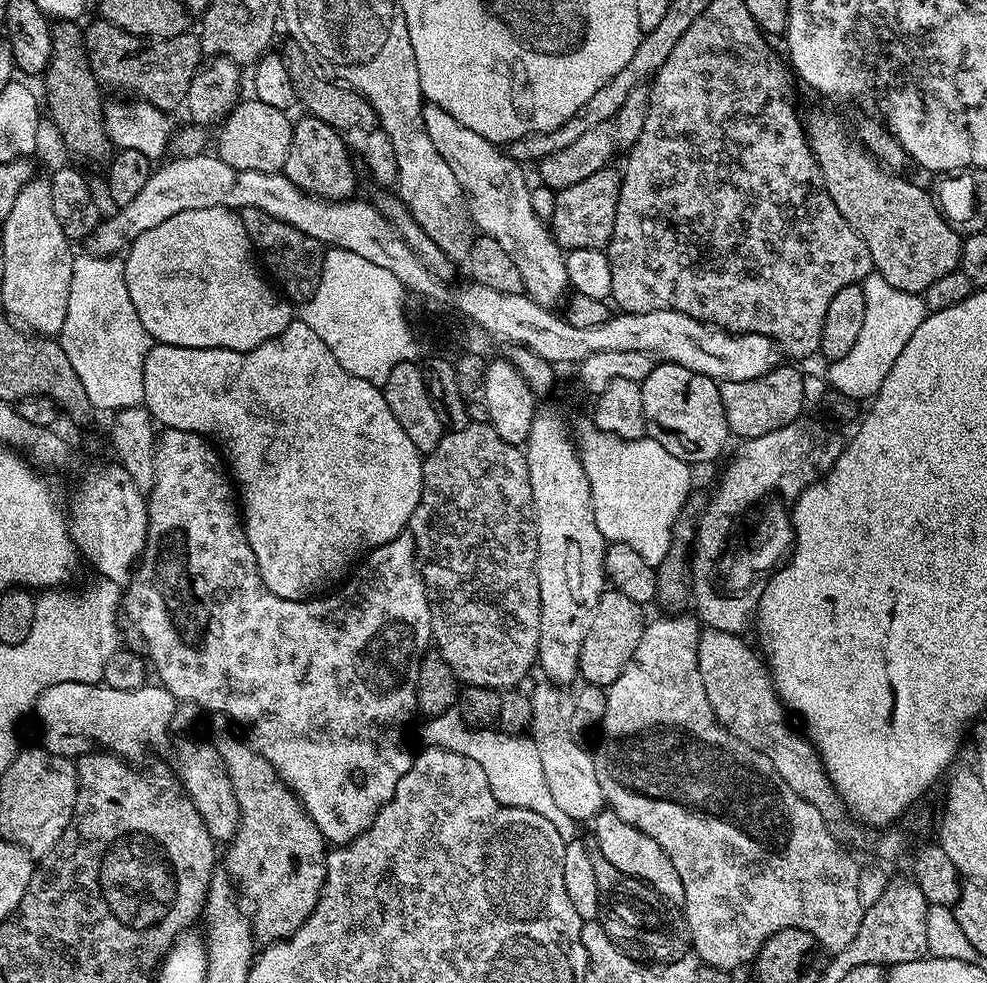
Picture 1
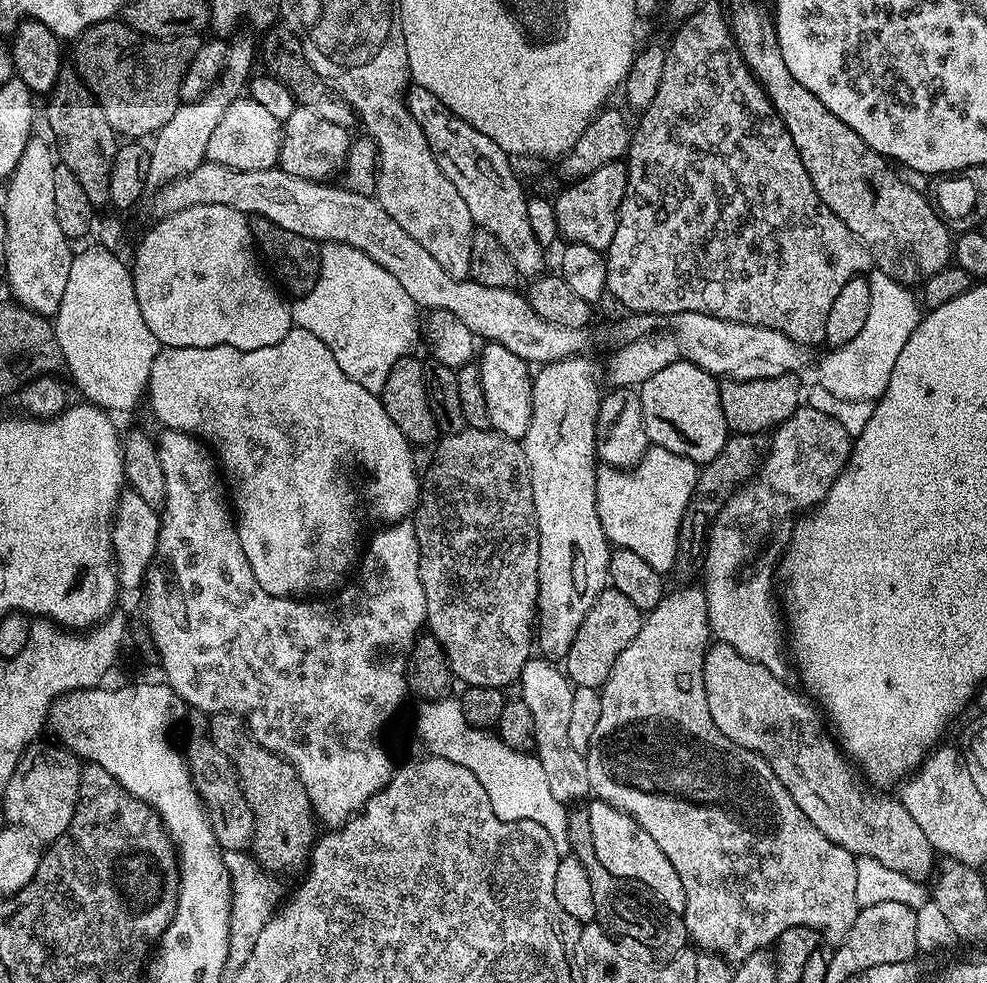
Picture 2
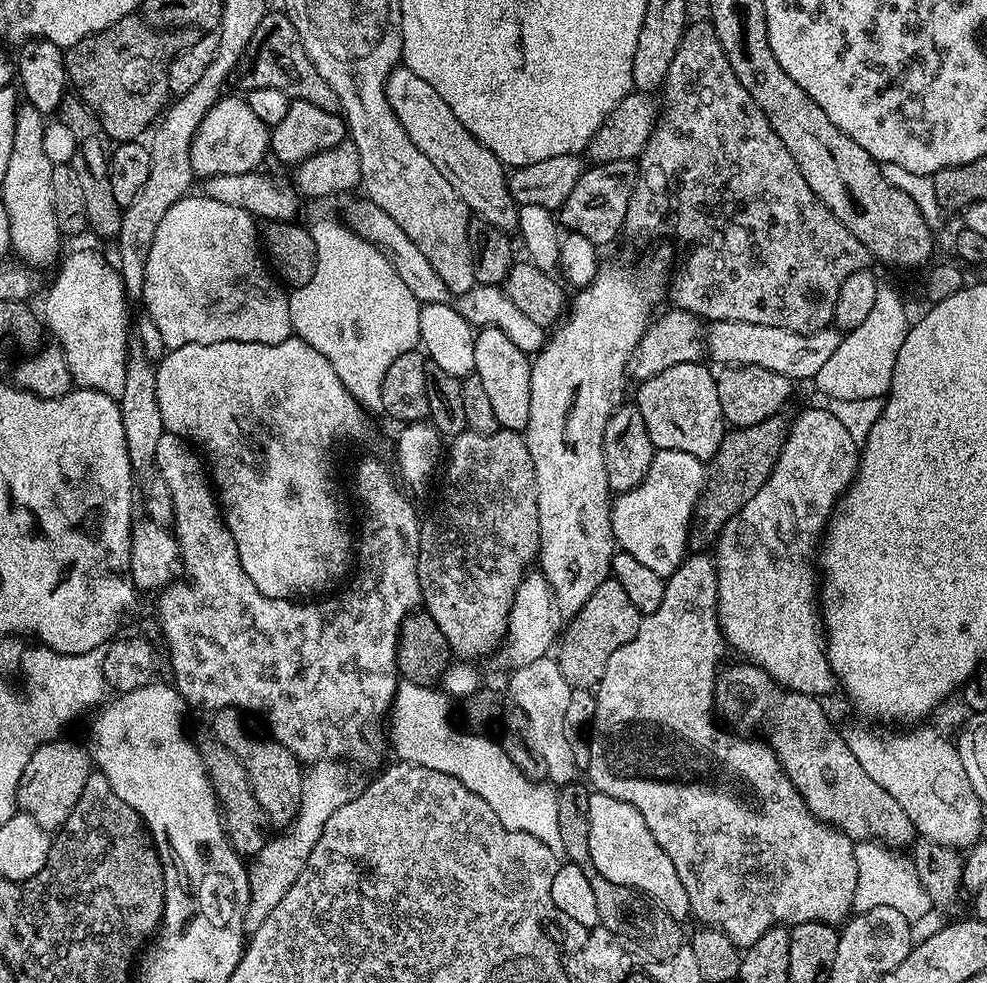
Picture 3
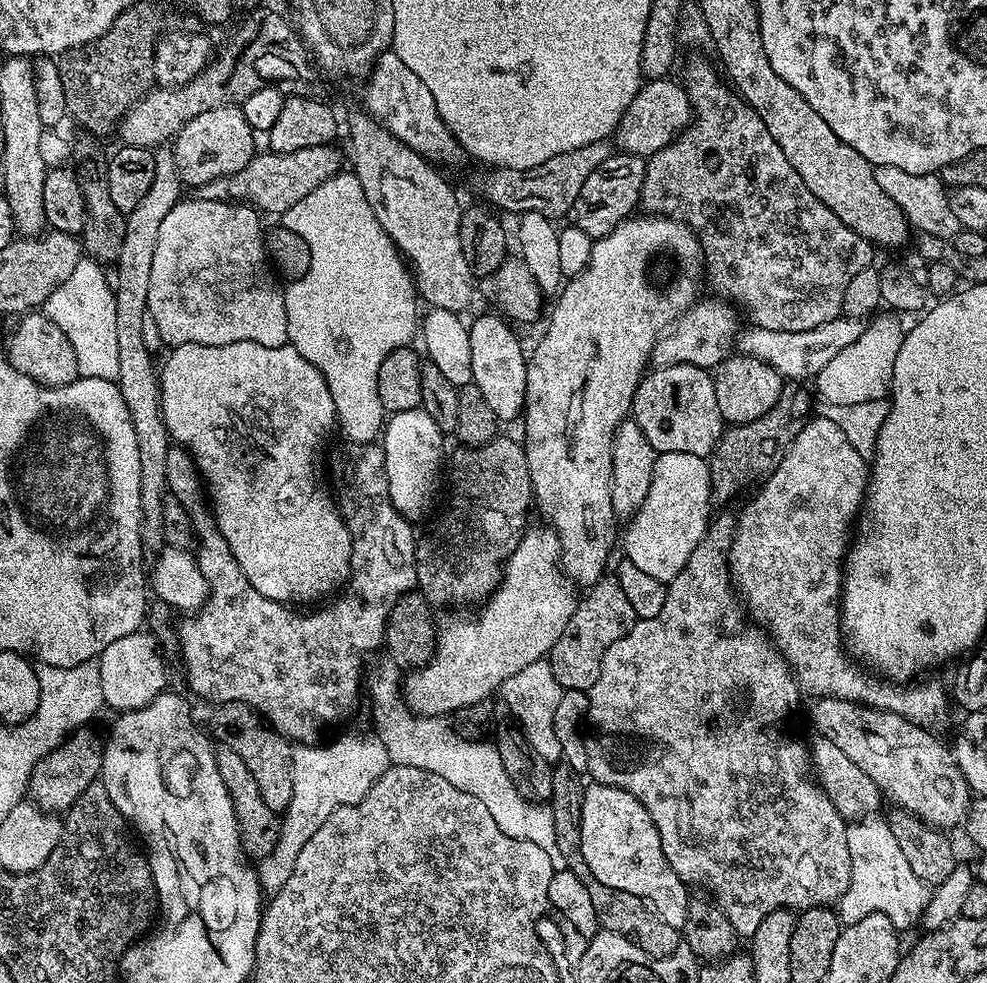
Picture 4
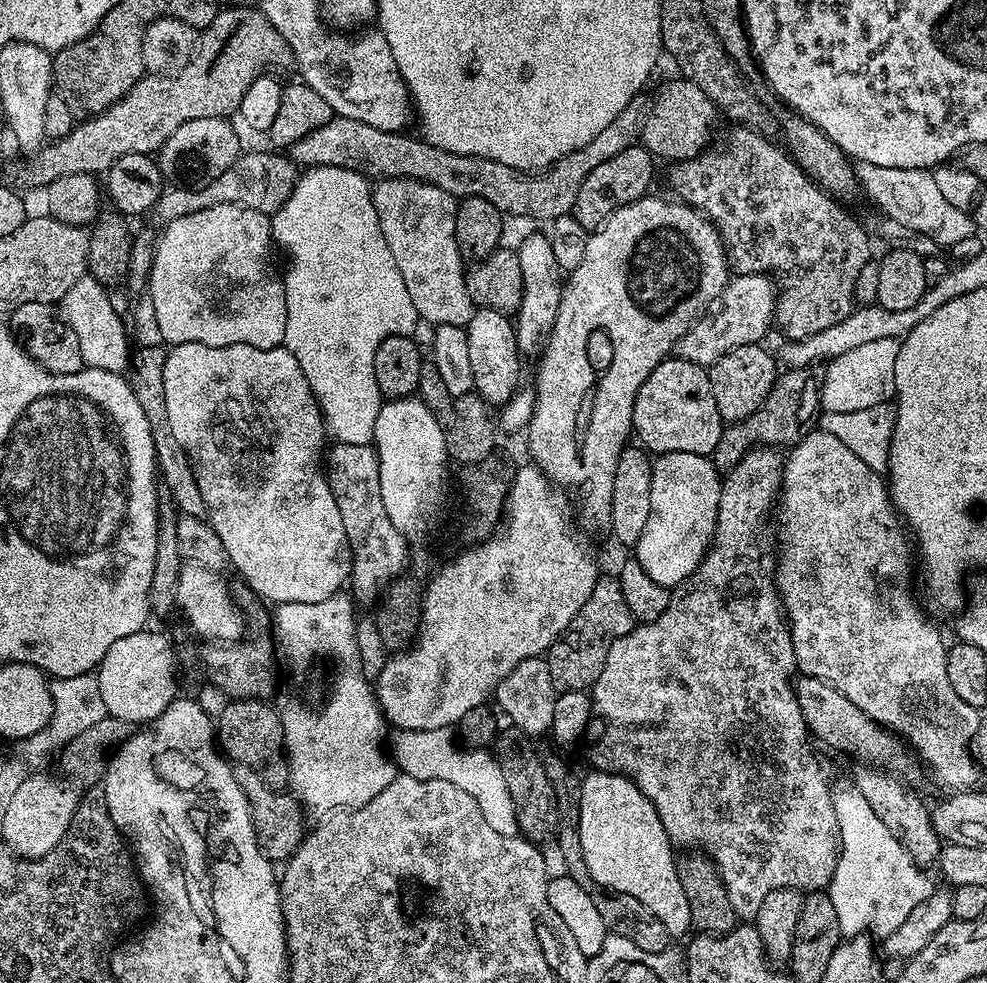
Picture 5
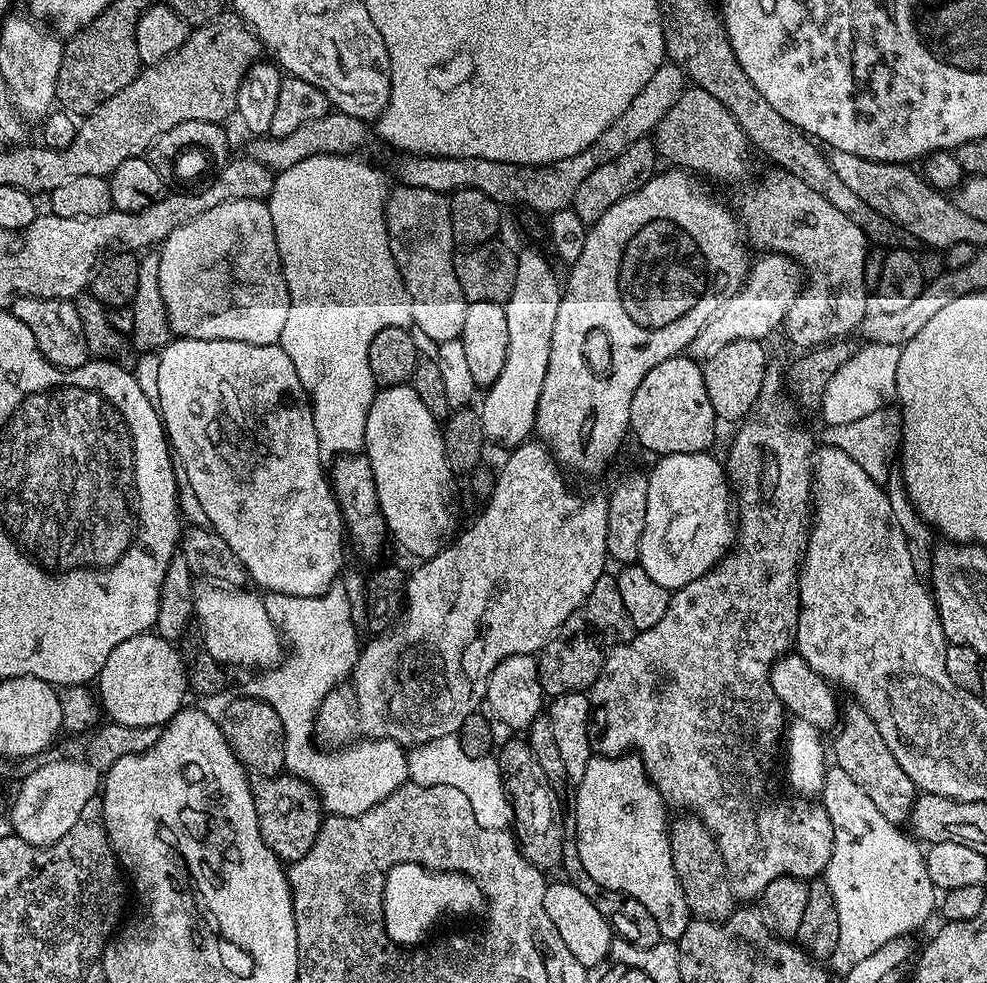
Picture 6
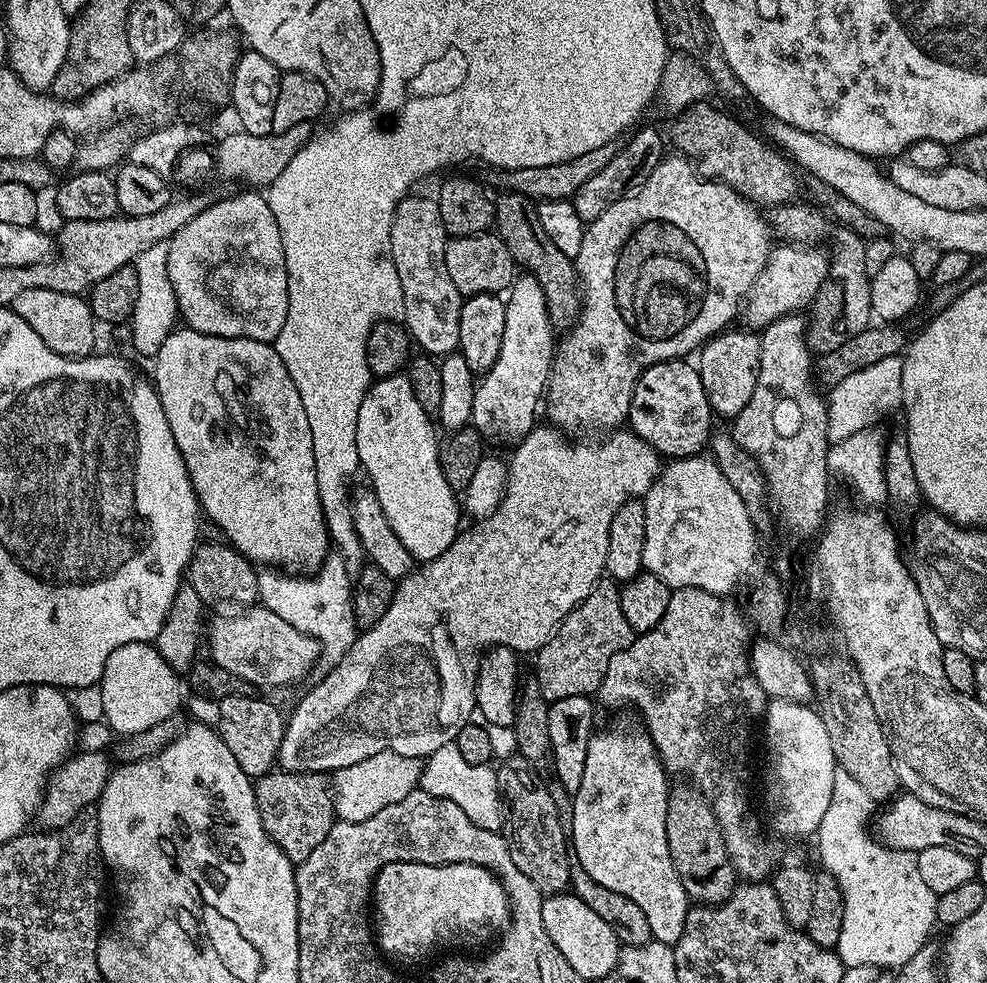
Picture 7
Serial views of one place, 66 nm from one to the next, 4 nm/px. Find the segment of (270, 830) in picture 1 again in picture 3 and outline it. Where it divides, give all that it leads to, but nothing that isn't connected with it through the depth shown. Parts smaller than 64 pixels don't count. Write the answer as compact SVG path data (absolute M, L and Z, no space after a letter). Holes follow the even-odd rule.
M218 708L211 716L212 735L218 738L218 742L222 742L222 746L226 746L226 750L236 755L242 766L246 766L254 798L258 798L258 806L262 806L262 810L268 815L269 825L276 827L277 824L280 827L278 829L287 829L298 814L302 798L305 769L301 760L293 752L286 750L286 746L282 746L267 735L255 736L244 721L247 720L245 713L238 708Z

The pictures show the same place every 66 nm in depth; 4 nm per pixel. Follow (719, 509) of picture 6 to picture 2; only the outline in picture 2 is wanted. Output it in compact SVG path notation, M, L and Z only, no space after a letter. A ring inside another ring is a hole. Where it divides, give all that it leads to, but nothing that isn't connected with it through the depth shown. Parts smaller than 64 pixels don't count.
M655 446L649 447L644 457L627 470L601 467L596 473L596 497L598 518L608 541L615 547L634 550L661 574L671 573L676 565L678 526L697 475L698 465L693 460Z

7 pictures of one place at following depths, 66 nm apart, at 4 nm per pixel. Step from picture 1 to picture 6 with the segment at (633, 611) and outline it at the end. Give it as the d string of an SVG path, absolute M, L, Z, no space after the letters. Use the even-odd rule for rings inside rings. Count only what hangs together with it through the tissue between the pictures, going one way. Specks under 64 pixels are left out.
M615 575L600 576L598 582L594 582L594 590L590 590L586 602L582 602L582 606L566 618L564 625L538 653L540 684L544 687L545 697L561 696L567 692L587 693L602 670L604 657L619 644L632 639L633 635L630 614L626 614L622 594L618 594Z

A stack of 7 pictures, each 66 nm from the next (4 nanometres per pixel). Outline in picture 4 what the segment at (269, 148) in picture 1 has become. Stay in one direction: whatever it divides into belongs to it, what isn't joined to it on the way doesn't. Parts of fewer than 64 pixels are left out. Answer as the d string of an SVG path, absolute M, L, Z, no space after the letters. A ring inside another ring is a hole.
M227 104L190 118L190 122L183 124L176 133L171 149L176 156L181 181L185 185L193 184L193 189L198 190L204 184L234 174L249 164L258 152L256 140L257 133L244 117L243 107Z

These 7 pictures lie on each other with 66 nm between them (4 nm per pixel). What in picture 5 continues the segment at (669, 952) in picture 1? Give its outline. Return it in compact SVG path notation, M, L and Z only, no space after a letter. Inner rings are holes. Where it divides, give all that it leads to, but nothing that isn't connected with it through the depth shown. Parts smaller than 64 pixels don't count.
M545 751L542 759L546 770L546 778L552 783L556 793L558 823L554 829L554 842L562 850L562 858L566 858L568 875L574 878L574 882L578 882L578 886L582 886L582 890L586 890L586 894L590 894L598 914L602 914L602 922L607 926L609 933L622 938L630 938L630 942L634 942L634 946L638 946L638 950L663 952L665 948L669 947L670 937L666 926L662 926L662 922L658 922L658 918L654 918L651 910L642 906L642 902L638 902L638 898L630 898L630 894L622 894L621 892L610 892L601 884L596 884L594 878L590 878L590 870L586 870L586 862L582 858L578 780L577 777L572 777L567 762L559 756L561 753L556 752L547 753Z

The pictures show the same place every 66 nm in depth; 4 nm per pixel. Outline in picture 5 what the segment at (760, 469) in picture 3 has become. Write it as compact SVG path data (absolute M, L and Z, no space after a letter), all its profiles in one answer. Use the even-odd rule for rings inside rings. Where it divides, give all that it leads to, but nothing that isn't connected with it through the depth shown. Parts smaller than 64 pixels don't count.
M815 367L788 368L785 373L785 376L784 373L777 375L766 402L762 402L757 412L750 414L750 418L737 420L725 427L722 438L710 457L717 469L733 468L752 448L767 446L777 450L791 449L807 432L813 431L821 411L821 373Z

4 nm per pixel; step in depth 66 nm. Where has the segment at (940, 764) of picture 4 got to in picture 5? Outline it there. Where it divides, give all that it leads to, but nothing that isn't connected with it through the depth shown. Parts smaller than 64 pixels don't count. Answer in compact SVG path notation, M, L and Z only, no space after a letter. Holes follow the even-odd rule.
M801 675L794 684L798 706L802 708L802 718L806 718L809 733L817 741L829 744L836 752L845 752L848 756L857 756L857 761L874 768L900 770L908 764L909 753L906 745L895 732L889 732L881 724L876 724L850 698L838 694L834 686L824 684L813 676ZM820 739L820 740L819 740ZM904 751L906 753L904 753ZM908 755L908 756L907 756Z

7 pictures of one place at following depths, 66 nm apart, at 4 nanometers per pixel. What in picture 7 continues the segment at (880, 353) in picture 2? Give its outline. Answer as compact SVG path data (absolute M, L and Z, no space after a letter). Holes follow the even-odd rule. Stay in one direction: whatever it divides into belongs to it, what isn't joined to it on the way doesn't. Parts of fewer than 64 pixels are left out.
M900 356L882 358L880 362L874 362L862 370L854 370L854 374L842 378L842 382L831 385L832 396L830 395L828 400L828 438L832 444L838 444L843 439L853 437L858 430L877 427L883 416L888 416L895 408L899 409L901 407L903 365L903 359Z

